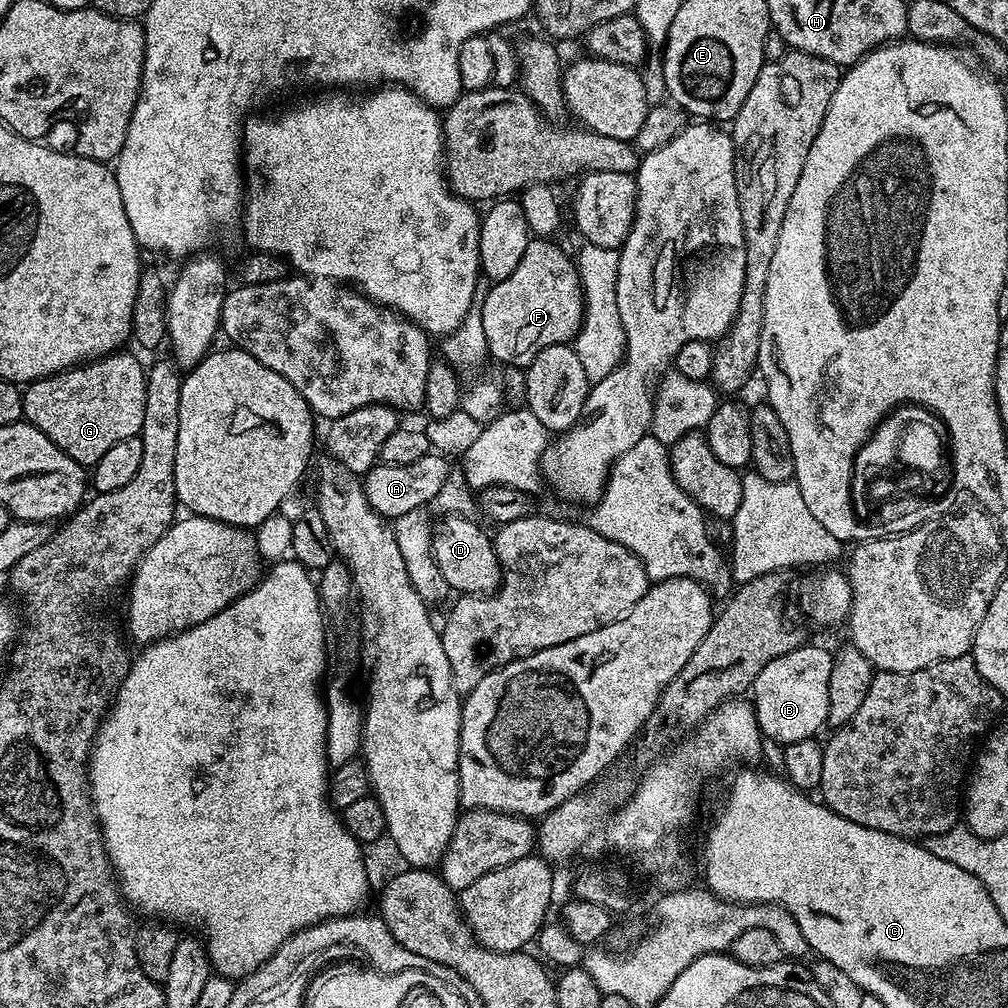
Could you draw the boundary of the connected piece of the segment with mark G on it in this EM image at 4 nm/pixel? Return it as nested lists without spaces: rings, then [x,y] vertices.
[[[117,350],[98,360],[87,361],[74,368],[66,368],[52,376],[44,376],[41,380],[33,380],[23,389],[24,420],[33,424],[54,446],[58,446],[74,462],[91,466],[106,454],[118,442],[125,438],[139,436],[142,430],[142,418],[146,418],[146,375],[145,365],[140,365],[136,356],[131,356],[128,350]]]

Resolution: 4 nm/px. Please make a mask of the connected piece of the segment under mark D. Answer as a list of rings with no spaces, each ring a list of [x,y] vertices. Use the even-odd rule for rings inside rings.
[[[444,514],[439,519],[432,529],[432,553],[449,589],[466,596],[487,596],[495,592],[500,586],[500,563],[493,537],[489,533],[487,536],[471,516]]]

